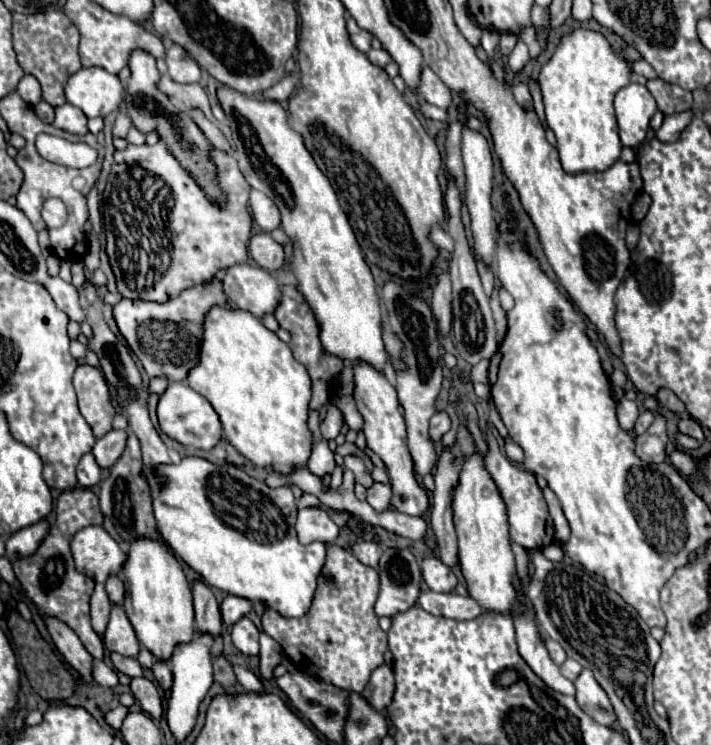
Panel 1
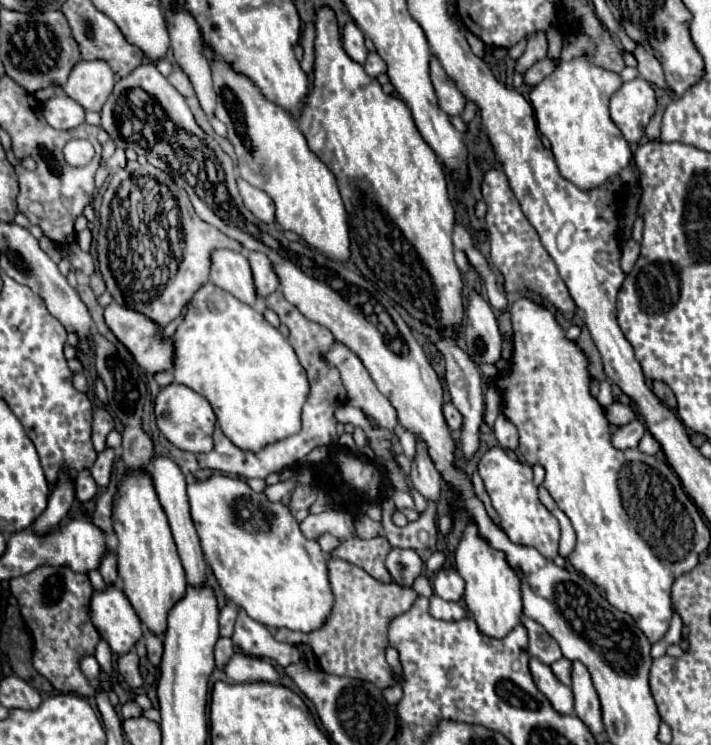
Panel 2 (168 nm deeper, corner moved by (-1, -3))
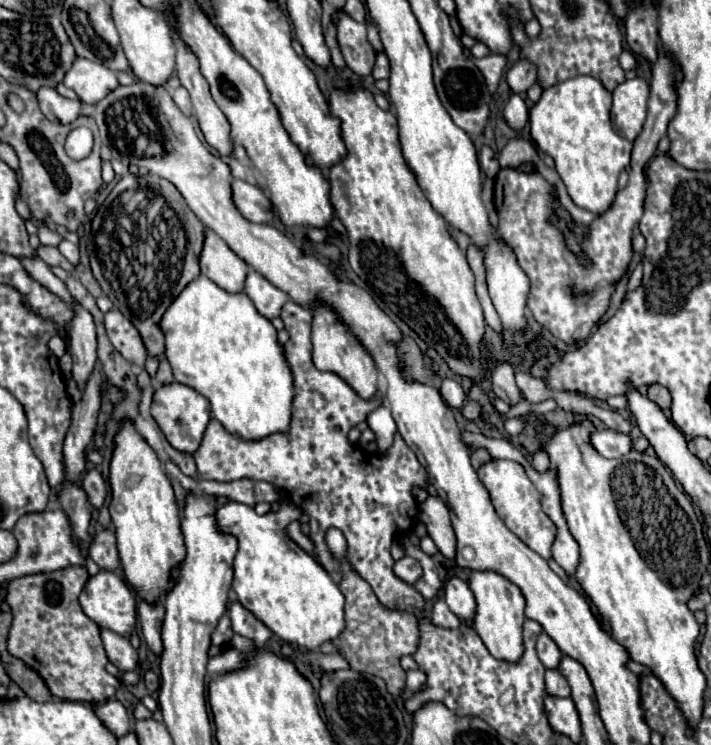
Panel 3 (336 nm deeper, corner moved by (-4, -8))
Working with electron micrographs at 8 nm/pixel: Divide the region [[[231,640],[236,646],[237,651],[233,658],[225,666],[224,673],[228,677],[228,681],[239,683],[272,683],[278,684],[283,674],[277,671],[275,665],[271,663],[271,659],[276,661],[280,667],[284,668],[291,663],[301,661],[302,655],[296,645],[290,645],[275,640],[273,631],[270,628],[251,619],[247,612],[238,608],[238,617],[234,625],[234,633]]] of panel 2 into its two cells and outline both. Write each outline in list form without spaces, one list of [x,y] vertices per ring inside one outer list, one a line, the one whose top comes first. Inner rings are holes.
[[[238,608],[238,617],[231,640],[237,651],[242,654],[272,659],[282,668],[291,663],[298,663],[302,658],[296,645],[275,640],[270,628],[251,619],[247,612],[240,608]]]
[[[236,651],[224,670],[228,681],[239,683],[272,683],[278,684],[283,674],[277,671],[271,660],[251,657]]]

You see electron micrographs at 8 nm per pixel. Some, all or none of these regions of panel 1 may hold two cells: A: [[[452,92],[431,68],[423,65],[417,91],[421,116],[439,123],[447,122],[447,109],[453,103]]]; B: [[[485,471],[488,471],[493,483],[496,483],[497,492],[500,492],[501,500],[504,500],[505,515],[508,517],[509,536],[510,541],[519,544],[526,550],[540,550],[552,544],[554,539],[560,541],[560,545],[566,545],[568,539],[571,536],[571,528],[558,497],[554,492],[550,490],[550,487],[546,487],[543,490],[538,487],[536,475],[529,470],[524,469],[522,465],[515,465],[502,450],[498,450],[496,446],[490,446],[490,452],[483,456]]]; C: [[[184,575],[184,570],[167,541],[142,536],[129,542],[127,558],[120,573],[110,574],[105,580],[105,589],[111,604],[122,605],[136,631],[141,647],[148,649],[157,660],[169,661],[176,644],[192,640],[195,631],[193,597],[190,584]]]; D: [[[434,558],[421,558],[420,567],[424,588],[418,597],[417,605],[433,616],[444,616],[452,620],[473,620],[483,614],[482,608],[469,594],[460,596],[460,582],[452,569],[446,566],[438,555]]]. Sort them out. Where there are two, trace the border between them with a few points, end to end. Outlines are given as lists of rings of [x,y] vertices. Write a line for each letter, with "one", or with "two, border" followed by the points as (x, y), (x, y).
A: two, border (420, 100), (433, 104), (446, 109)
B: two, border (543, 490), (542, 495), (554, 528), (555, 538)
C: two, border (120, 573), (124, 586), (122, 604)
D: two, border (425, 587), (441, 592), (457, 590)

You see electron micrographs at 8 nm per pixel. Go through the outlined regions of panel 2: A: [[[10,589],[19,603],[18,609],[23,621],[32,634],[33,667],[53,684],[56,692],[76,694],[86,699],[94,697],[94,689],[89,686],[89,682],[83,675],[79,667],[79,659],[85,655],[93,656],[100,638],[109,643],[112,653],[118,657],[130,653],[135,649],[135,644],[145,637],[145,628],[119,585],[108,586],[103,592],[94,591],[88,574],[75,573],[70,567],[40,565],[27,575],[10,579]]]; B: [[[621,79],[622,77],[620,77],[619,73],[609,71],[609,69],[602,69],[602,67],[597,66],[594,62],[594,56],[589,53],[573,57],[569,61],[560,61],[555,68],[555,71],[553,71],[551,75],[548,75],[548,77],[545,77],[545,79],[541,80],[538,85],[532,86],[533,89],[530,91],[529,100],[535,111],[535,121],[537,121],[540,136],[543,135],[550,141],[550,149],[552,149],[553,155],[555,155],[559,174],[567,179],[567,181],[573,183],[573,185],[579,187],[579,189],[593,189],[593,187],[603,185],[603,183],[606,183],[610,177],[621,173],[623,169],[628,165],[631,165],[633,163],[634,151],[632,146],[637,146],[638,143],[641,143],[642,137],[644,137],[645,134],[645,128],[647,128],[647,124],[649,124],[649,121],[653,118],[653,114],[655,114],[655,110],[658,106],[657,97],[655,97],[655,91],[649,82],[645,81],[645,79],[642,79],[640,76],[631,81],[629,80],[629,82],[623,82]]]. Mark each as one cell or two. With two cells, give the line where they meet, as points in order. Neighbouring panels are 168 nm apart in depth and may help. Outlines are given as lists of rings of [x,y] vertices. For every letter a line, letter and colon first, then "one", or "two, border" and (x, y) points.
A: two, border (94, 591), (89, 604), (89, 618), (100, 637)
B: two, border (623, 82), (610, 97), (608, 108), (610, 118), (624, 139), (632, 145)

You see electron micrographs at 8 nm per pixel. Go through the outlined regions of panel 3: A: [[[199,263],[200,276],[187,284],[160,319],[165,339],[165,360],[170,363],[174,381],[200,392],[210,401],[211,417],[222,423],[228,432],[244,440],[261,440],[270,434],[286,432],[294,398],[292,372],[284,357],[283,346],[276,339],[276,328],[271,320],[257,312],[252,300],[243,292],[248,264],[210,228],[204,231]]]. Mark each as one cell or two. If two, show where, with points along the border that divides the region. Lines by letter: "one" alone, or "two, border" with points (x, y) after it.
A: two, border (201, 273), (227, 291), (242, 292)

